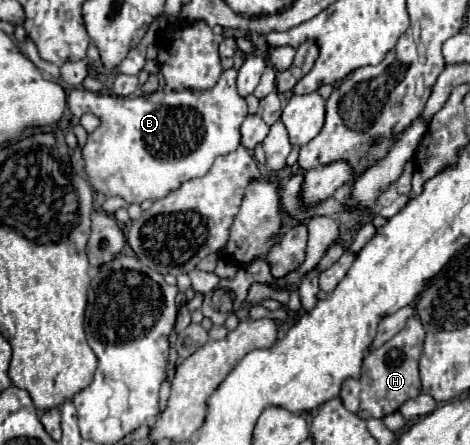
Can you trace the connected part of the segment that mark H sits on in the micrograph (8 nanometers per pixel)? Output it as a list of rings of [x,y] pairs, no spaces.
[[[410,317],[408,325],[394,335],[390,341],[386,341],[382,347],[372,349],[364,359],[364,381],[362,379],[348,379],[342,385],[340,399],[344,407],[352,413],[356,413],[362,419],[384,419],[386,415],[398,411],[408,399],[414,399],[420,395],[422,383],[418,373],[418,361],[422,357],[426,331],[418,317]]]

